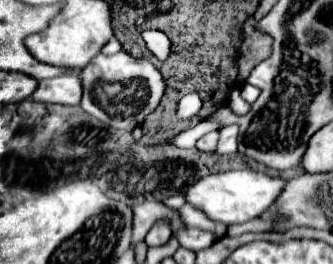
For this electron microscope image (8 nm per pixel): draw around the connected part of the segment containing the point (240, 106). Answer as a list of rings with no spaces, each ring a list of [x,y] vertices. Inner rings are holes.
[[[234,89],[230,93],[229,107],[237,115],[245,115],[250,110],[251,105],[243,100],[239,89]]]

